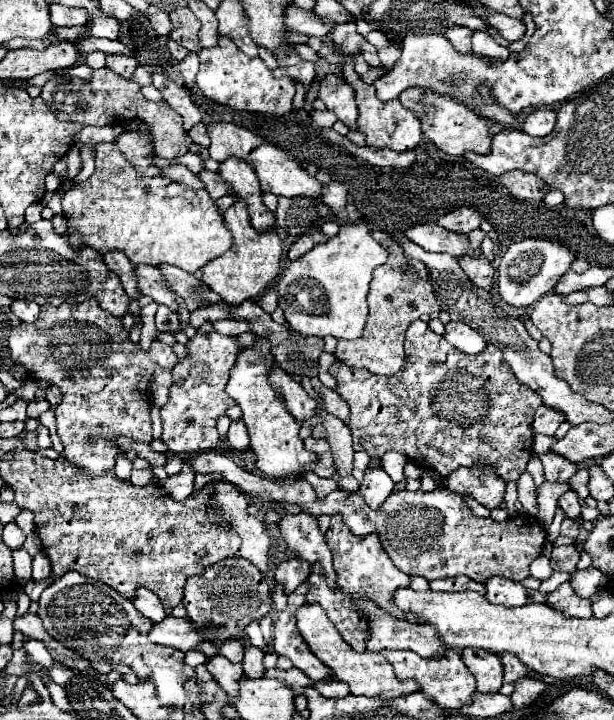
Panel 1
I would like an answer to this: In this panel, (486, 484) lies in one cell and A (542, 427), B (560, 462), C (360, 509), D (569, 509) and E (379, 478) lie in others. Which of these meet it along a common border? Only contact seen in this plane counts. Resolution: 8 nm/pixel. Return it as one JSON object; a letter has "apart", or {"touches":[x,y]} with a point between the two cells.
{"A":"apart","B":"apart","C":{"touches":[453,490]},"D":"apart","E":"apart"}

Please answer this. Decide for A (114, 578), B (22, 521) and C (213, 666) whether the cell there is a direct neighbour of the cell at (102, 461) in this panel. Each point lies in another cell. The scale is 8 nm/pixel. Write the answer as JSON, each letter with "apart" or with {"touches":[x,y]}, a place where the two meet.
{"A":{"touches":[83,469]},"B":"apart","C":"apart"}

